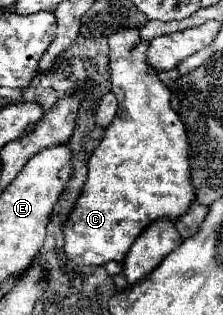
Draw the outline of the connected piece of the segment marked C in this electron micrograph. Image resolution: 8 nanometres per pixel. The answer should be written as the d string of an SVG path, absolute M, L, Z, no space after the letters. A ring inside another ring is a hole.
M121 30L109 36L109 60L111 60L111 90L117 96L119 110L105 130L103 140L93 150L87 160L87 180L73 204L69 218L63 224L65 254L71 262L79 266L101 266L111 260L123 262L131 244L153 220L169 216L177 220L187 212L189 204L195 200L193 186L189 182L189 162L187 162L187 132L181 118L169 104L171 92L159 80L157 72L147 62L147 44L139 40L139 30Z

